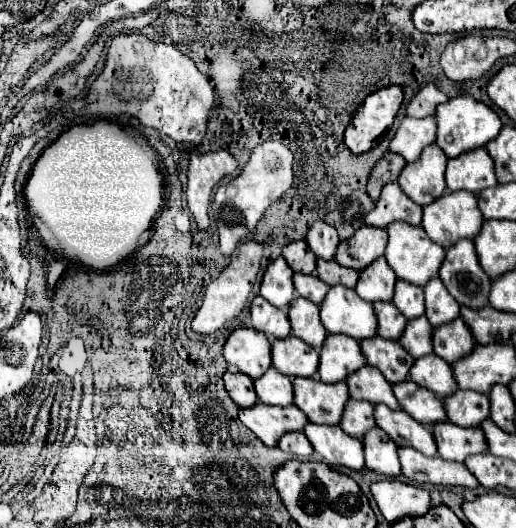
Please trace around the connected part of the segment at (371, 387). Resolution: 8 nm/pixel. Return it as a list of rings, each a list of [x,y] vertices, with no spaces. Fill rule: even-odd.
[[[364,365],[362,369],[348,375],[346,385],[348,385],[348,395],[352,399],[370,401],[374,405],[384,403],[390,409],[400,409],[400,405],[398,405],[398,401],[396,401],[396,397],[392,393],[392,385],[372,365]]]

